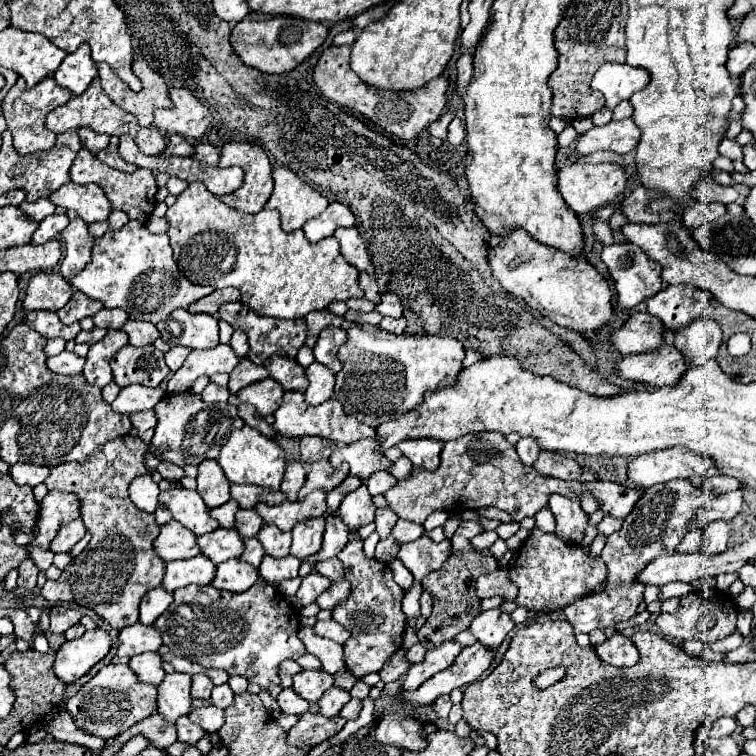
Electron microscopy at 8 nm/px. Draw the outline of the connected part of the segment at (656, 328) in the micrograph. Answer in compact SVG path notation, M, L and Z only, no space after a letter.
M633 313L631 319L611 337L611 343L623 355L647 353L663 343L665 327L649 313Z

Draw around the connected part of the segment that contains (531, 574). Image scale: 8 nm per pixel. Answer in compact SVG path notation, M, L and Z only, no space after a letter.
M533 529L521 545L515 565L509 569L509 579L517 585L517 605L525 605L533 611L557 611L571 605L575 599L589 595L607 577L607 567L601 559L587 557L583 549L573 543L563 543L555 533L543 533Z

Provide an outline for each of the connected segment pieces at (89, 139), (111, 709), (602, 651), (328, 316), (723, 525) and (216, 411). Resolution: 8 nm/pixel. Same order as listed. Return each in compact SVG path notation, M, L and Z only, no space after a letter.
M87 127L79 129L79 137L81 137L83 147L87 147L93 155L97 155L101 149L105 149L109 145L109 139L111 139L109 135L99 135L99 133L95 133L95 131L87 129Z
M111 663L103 667L87 685L83 685L67 701L65 707L79 729L91 735L99 735L103 739L115 739L125 729L133 727L141 719L157 711L157 687L139 681L139 677L129 669L129 665Z
M615 633L611 639L607 639L603 645L599 645L597 655L603 657L605 663L613 667L629 667L637 661L637 647L631 643L629 637Z
M323 309L323 311L311 311L307 317L307 347L313 349L313 345L317 343L317 337L321 333L321 329L329 327L329 325L335 325L335 327L341 327L343 323L343 317L337 317L333 315L331 311Z
M715 521L711 523L701 537L701 553L723 553L727 549L727 539L731 535L731 521Z
M171 393L165 395L157 405L155 405L155 417L157 417L157 427L155 435L149 443L149 451L169 463L175 463L179 467L185 465L199 465L205 459L217 459L221 447L229 439L233 429L241 429L245 423L237 415L237 407L227 403L227 405L215 405L209 407L203 403L201 395L193 393Z

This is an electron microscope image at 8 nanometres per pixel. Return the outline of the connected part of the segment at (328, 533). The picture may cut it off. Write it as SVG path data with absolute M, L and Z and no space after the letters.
M329 513L325 517L327 527L325 527L325 537L323 537L323 547L319 553L311 555L307 561L317 563L317 561L325 561L335 557L347 543L347 535L349 535L349 527L341 521L339 513Z

